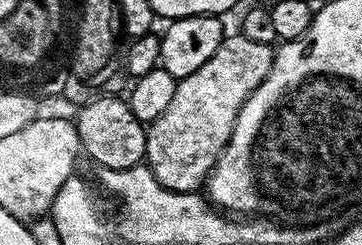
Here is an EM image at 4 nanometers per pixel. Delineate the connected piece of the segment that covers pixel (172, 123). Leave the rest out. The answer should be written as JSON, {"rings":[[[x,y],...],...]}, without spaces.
{"rings":[[[241,34],[224,35],[221,46],[193,74],[178,81],[169,107],[147,128],[145,163],[161,186],[174,192],[198,192],[215,168],[237,122],[241,106],[265,82],[275,61],[275,48],[265,42],[249,42]]]}

